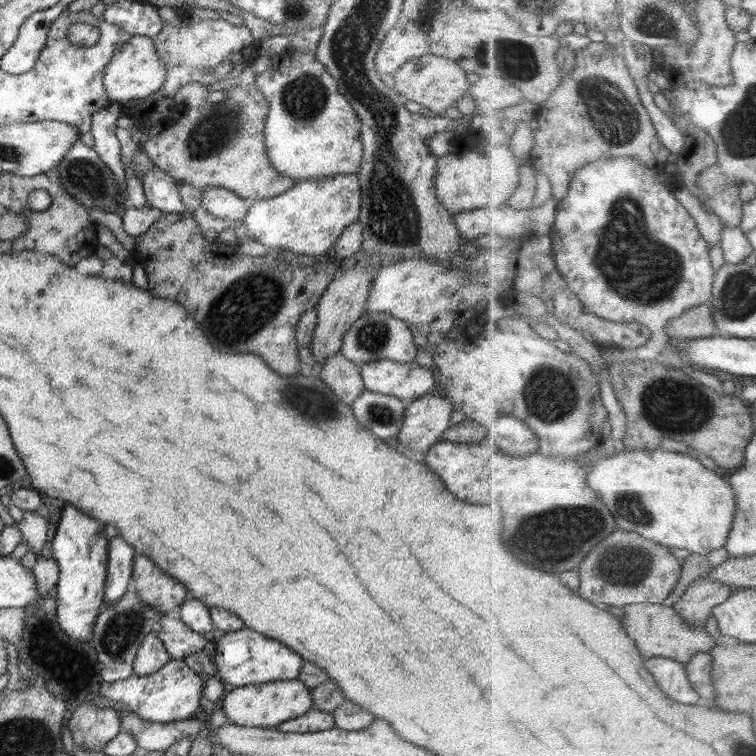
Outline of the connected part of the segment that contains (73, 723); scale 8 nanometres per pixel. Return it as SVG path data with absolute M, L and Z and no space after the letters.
M85 701L68 719L74 744L88 751L100 752L121 731L119 711L113 707L98 709Z

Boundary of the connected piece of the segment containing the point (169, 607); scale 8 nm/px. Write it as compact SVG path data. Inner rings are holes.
M138 552L133 560L130 589L139 594L142 605L154 607L163 615L175 614L188 596L188 589L179 580Z

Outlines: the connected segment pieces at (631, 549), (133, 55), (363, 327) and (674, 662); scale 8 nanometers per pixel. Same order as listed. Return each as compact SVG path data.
M618 528L578 567L583 578L578 593L596 604L604 602L602 606L662 604L670 598L684 572L684 559L674 556L672 549L643 534Z
M134 36L121 46L112 60L106 65L103 74L103 85L109 98L122 105L134 99L143 100L154 94L165 81L165 68L156 52L156 45L152 38L146 36Z
M366 311L356 322L353 322L353 325L344 334L340 353L347 360L360 365L384 359L407 364L416 362L419 348L414 340L414 332L406 322L398 320L388 313Z
M658 656L647 659L648 670L655 675L656 681L672 699L682 704L698 704L700 702L699 690L693 685L687 665L677 658Z

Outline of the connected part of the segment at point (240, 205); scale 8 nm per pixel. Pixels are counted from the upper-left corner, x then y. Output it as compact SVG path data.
M209 186L201 193L201 206L206 208L213 217L230 220L230 226L233 228L243 224L248 209L255 202L254 199L240 198L221 186Z

